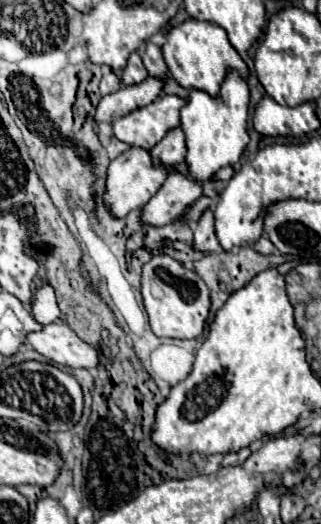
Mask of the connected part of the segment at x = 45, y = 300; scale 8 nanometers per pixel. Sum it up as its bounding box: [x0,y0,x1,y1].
[32,284,60,324]

